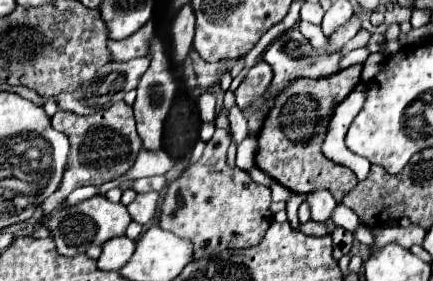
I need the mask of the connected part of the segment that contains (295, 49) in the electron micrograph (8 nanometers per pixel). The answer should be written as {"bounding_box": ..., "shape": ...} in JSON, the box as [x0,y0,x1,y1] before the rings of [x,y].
{"bounding_box":[257,33,339,121],"shape":[[[283,33],[281,37],[277,37],[271,47],[263,53],[263,59],[273,67],[273,81],[265,93],[265,103],[257,109],[261,111],[261,121],[267,119],[269,111],[273,109],[275,105],[275,99],[297,79],[321,79],[321,77],[329,77],[329,75],[335,75],[339,71],[339,53],[333,53],[329,57],[317,57],[317,51],[311,47],[311,43],[305,43],[305,39],[301,37],[301,33]]]}

